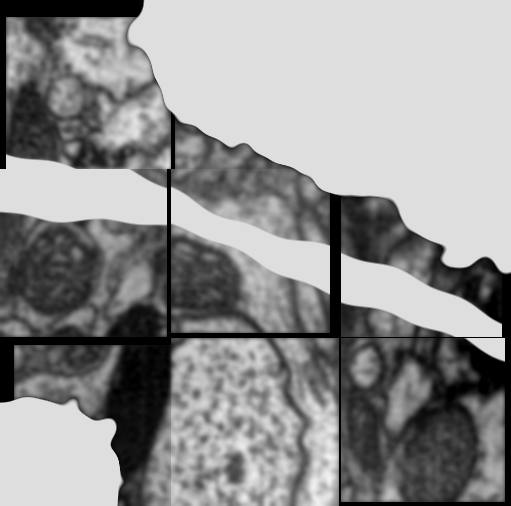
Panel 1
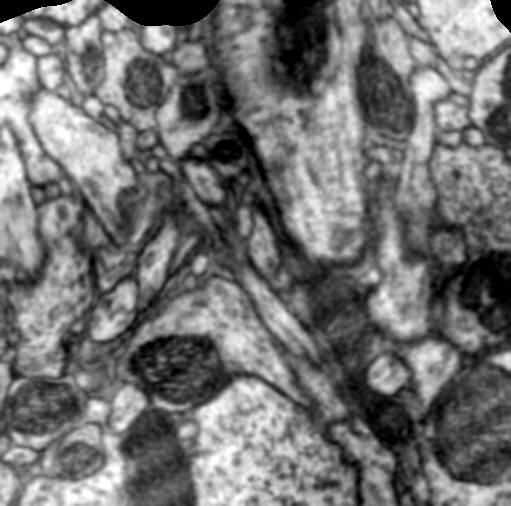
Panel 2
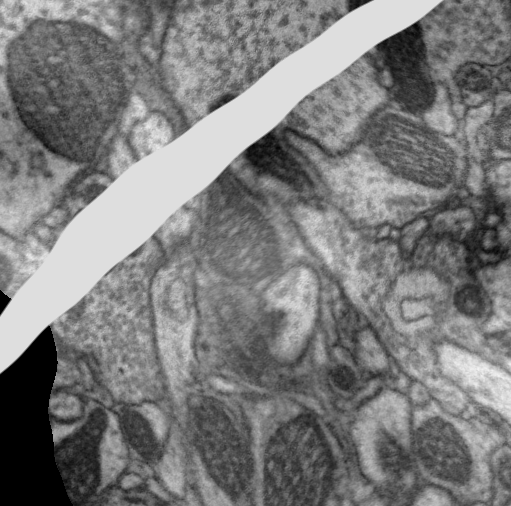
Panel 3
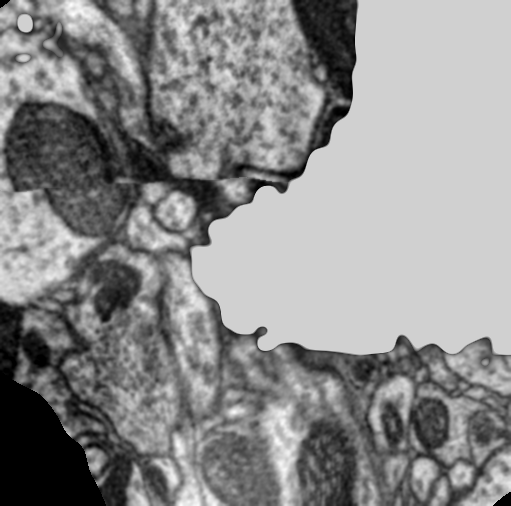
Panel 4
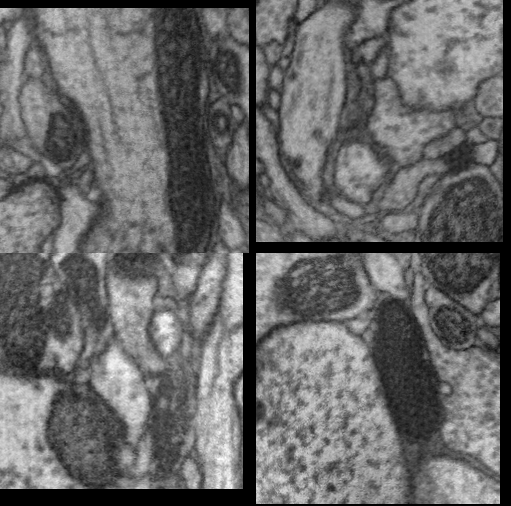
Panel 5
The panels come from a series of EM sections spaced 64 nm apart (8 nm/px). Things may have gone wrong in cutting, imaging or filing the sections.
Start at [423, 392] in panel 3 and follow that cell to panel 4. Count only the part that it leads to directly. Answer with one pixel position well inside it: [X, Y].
[420, 374]

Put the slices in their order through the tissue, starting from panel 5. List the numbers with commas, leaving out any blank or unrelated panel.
5, 1, 2, 4, 3

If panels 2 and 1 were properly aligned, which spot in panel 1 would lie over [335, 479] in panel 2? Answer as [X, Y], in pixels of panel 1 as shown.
[290, 452]

